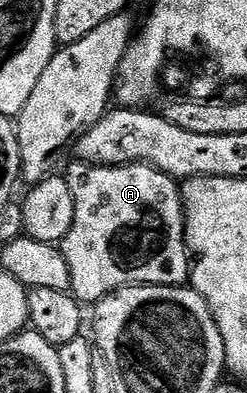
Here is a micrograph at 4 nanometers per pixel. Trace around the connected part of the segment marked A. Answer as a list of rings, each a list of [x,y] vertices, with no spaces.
[[[75,163],[69,177],[74,184],[73,227],[61,242],[65,263],[69,263],[70,294],[91,307],[110,293],[129,285],[188,284],[192,258],[183,230],[183,191],[180,182],[148,165],[89,165]]]

